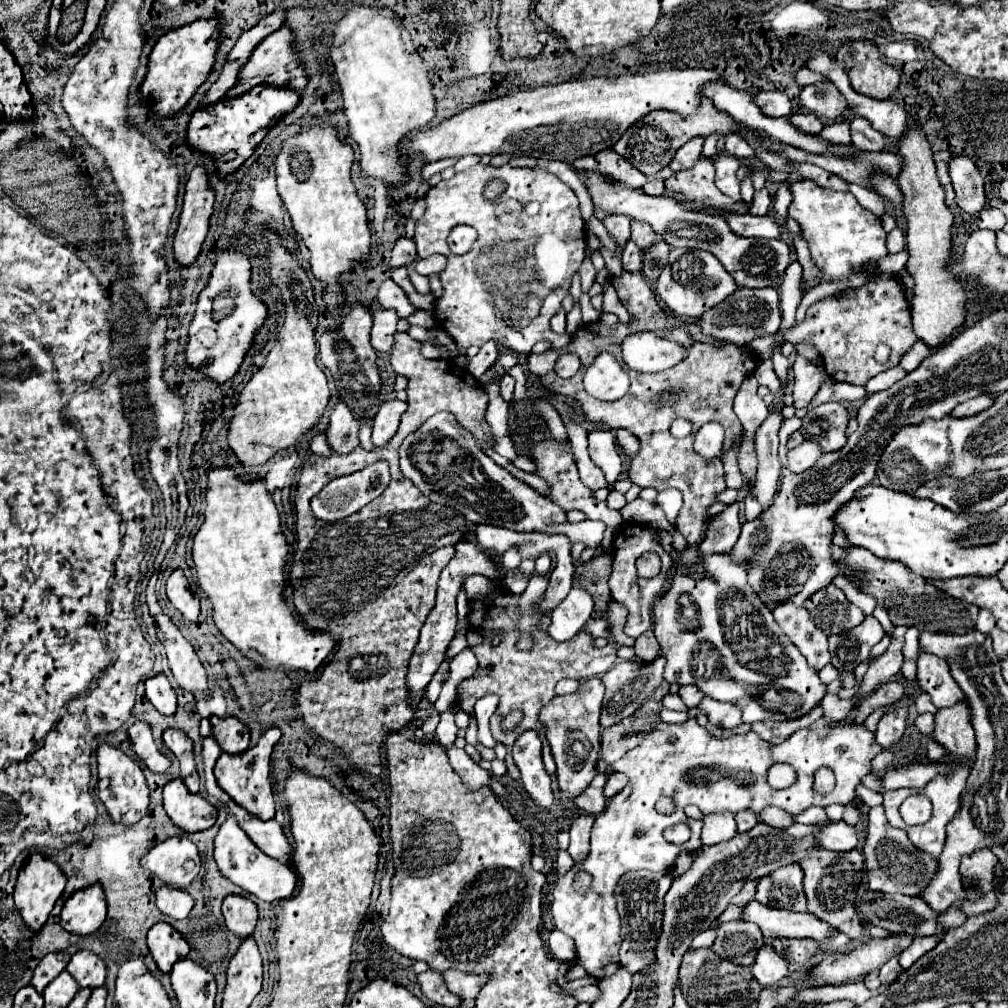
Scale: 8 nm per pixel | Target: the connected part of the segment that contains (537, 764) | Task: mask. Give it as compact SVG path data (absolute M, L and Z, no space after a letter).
M536 731L522 733L512 749L512 757L522 773L522 783L536 805L550 809L554 805L554 793L550 787L550 775L542 763L542 743Z

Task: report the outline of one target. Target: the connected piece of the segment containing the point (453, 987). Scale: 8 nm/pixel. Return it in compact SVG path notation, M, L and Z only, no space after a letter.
M456 969L444 971L446 987L452 993L462 995L464 999L474 999L480 993L480 989L486 985L488 979L490 979L490 973L474 975L474 973L462 973L462 971L456 971Z

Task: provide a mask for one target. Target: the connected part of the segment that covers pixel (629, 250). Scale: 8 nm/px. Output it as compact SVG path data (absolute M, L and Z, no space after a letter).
M628 241L628 245L624 247L624 251L622 251L622 265L624 265L624 269L626 271L640 271L642 269L642 249L636 245L636 243L632 243L632 241Z

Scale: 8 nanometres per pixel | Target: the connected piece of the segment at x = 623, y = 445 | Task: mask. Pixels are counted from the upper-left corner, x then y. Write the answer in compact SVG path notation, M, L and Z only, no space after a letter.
M618 429L618 431L616 431L616 441L618 441L620 449L622 449L628 457L634 457L634 455L638 453L638 449L640 449L638 437L634 437L634 435L632 435L630 431L626 431L626 429Z

